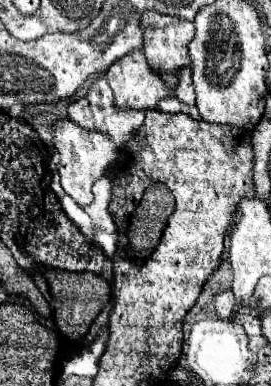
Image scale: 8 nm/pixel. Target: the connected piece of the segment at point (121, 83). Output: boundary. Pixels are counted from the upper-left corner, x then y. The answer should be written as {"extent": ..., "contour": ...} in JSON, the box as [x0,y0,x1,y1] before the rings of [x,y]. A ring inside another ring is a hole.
{"extent":[108,50,194,110],"contour":[[[132,50],[128,52],[124,58],[116,60],[108,70],[108,84],[114,90],[114,106],[120,110],[130,110],[130,108],[140,108],[140,110],[150,110],[156,108],[160,100],[166,98],[178,98],[184,104],[194,104],[194,86],[192,86],[192,70],[186,66],[178,72],[178,84],[174,88],[170,88],[160,72],[156,72],[154,68],[150,68],[150,64],[146,62],[146,56],[142,50]]]}

